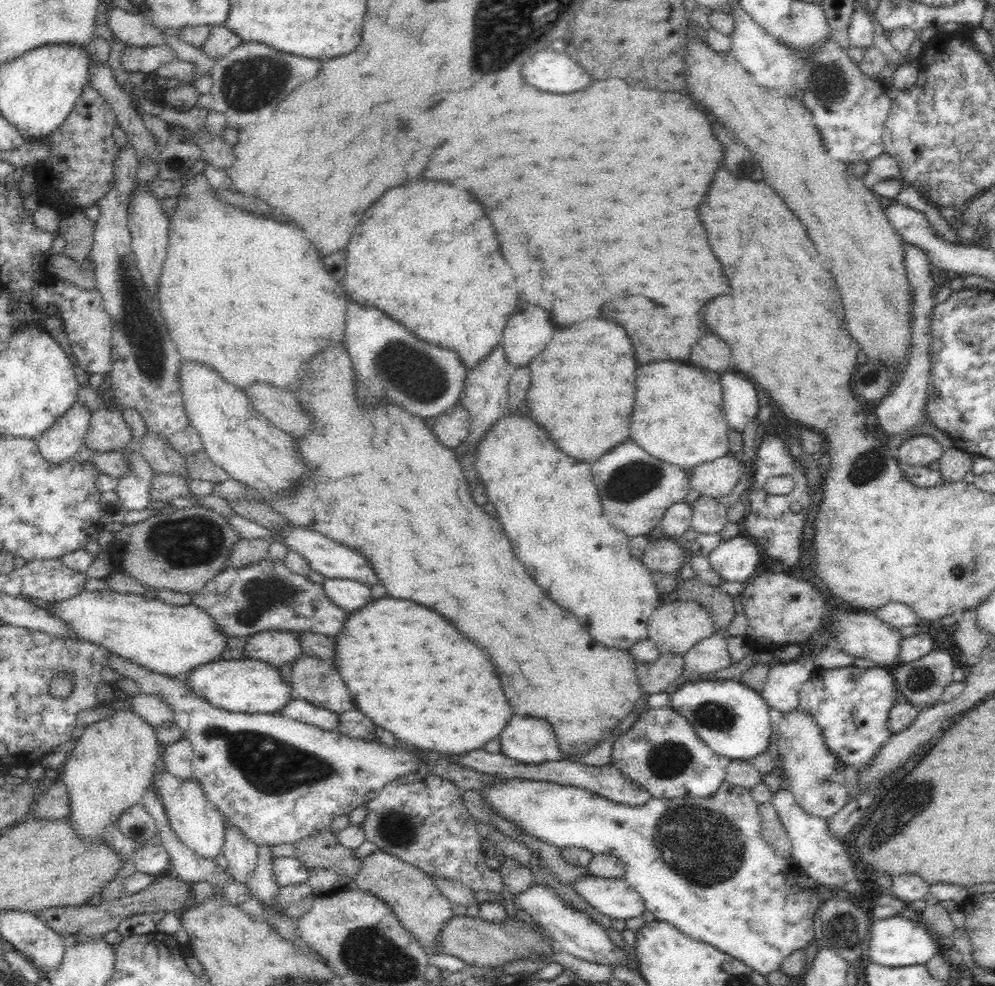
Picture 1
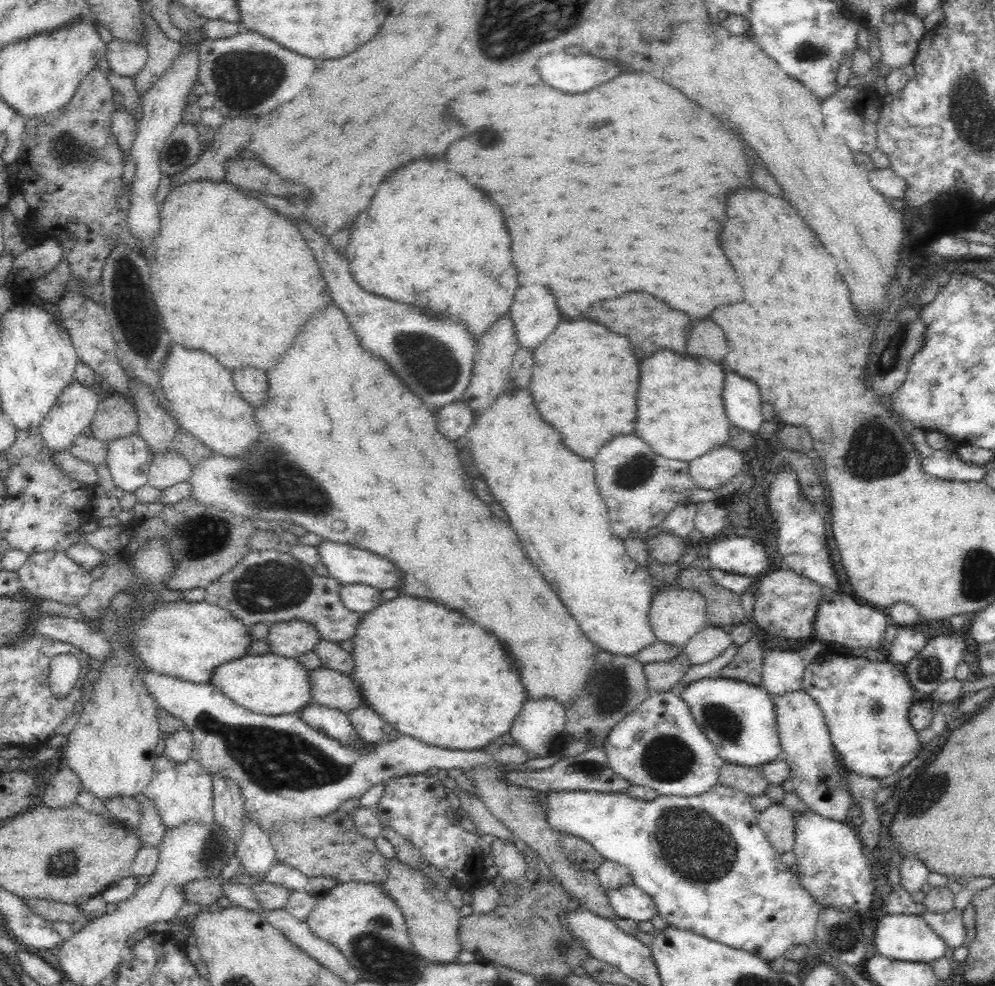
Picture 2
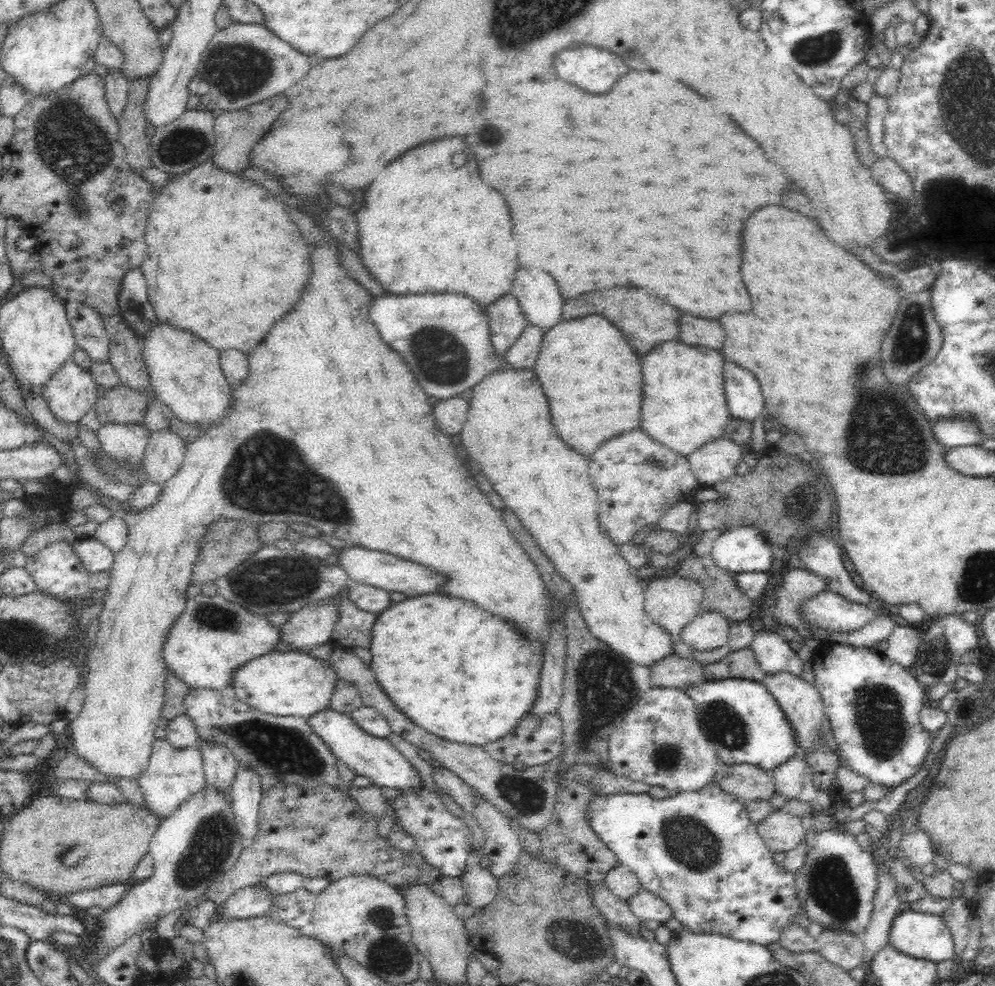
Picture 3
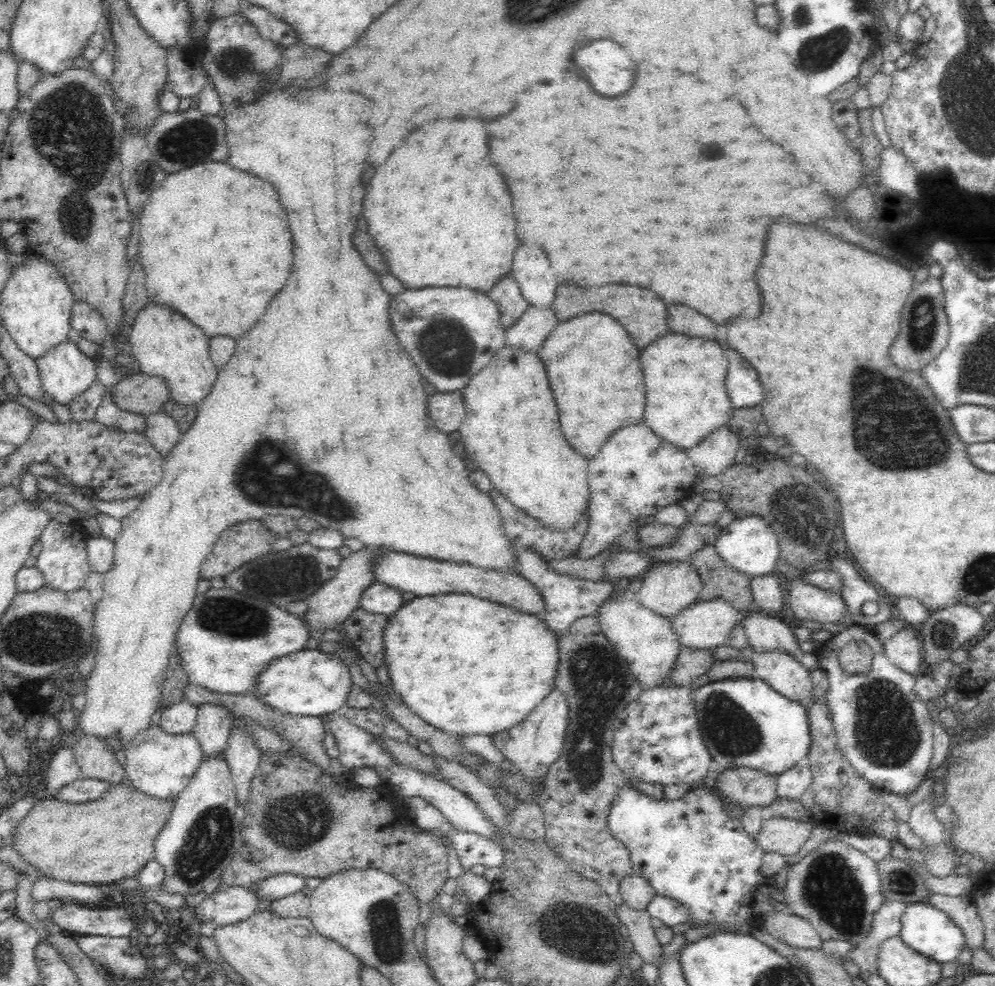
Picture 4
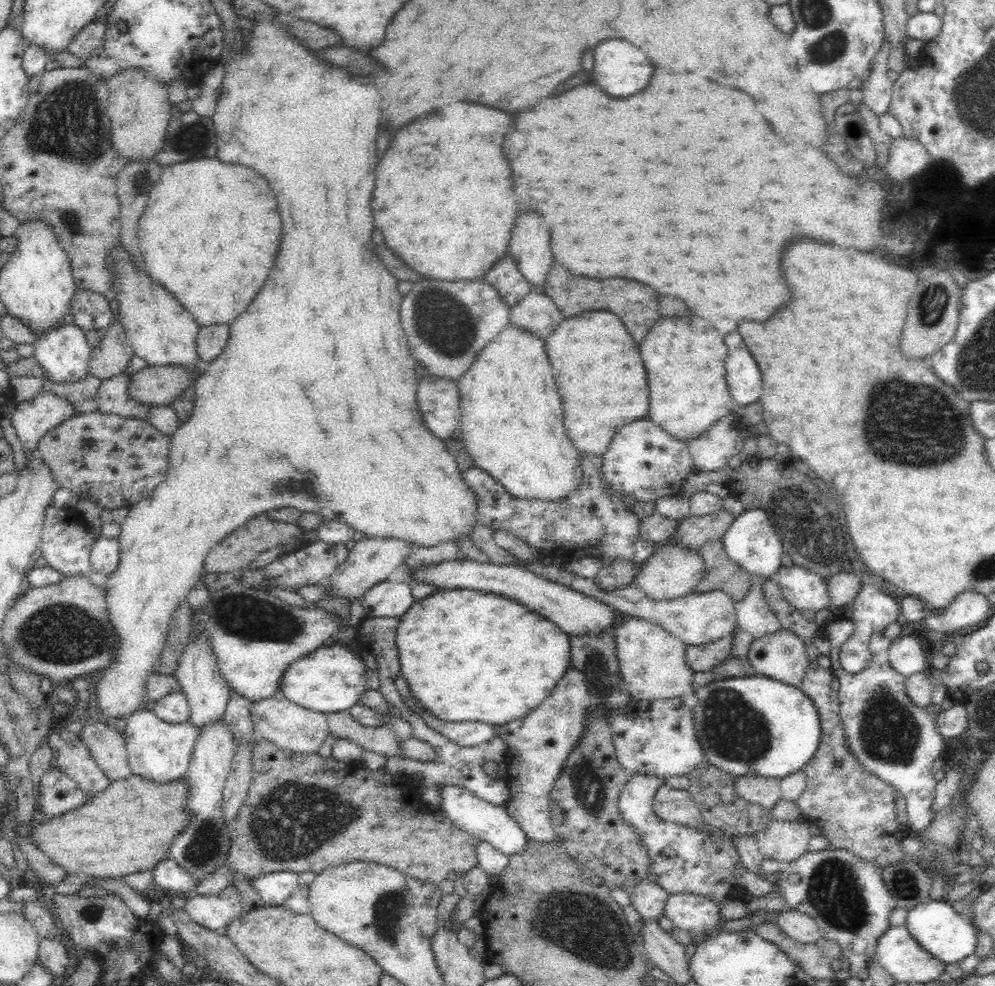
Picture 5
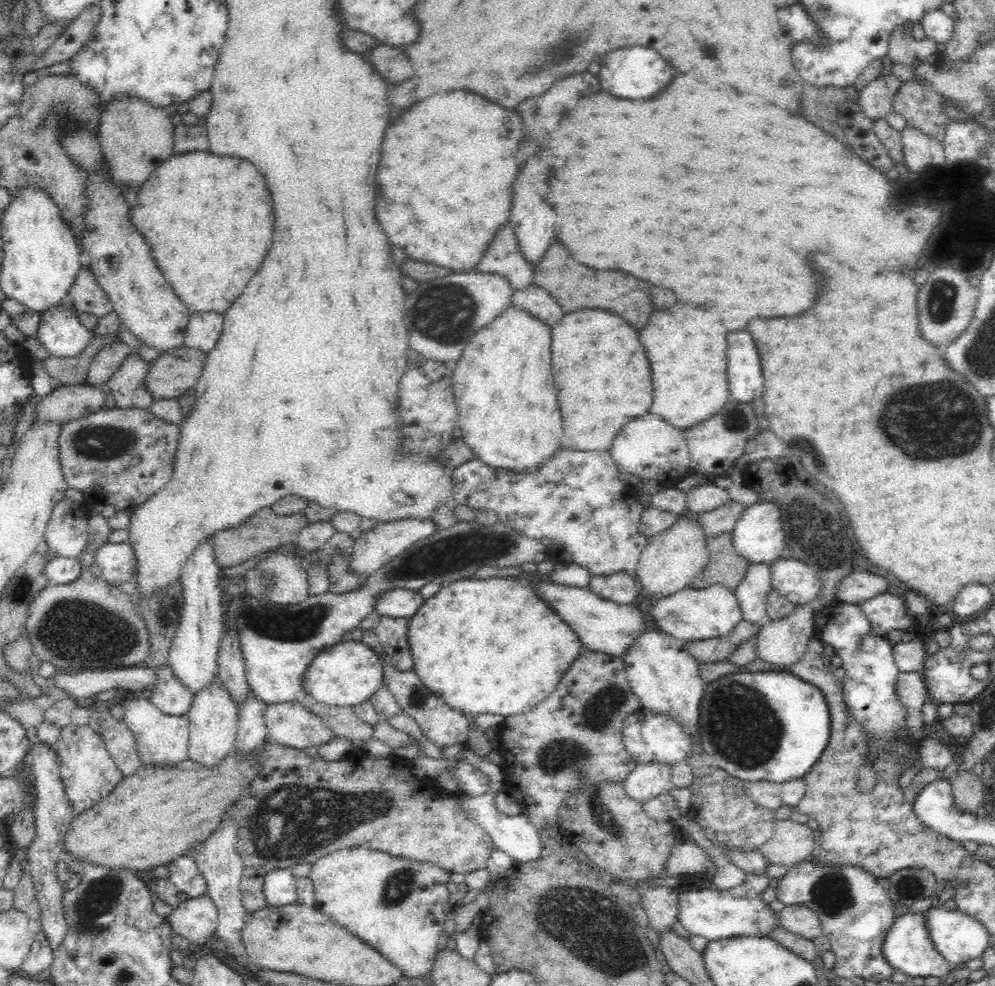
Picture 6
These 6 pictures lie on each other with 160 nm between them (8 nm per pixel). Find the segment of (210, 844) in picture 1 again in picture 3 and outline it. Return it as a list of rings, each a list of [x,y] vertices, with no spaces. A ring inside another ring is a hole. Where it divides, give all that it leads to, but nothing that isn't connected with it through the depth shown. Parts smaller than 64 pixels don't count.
[[[155,740],[149,765],[136,778],[139,789],[146,800],[147,808],[158,816],[158,820],[168,818],[190,797],[207,787],[203,769],[203,756],[197,746],[176,749],[167,740]]]

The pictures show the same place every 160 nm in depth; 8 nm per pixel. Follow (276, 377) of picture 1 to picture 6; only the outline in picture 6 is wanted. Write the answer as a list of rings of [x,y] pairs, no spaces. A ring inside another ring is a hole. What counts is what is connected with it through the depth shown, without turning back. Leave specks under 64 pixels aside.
[[[210,151],[173,154],[140,187],[131,221],[149,243],[150,255],[192,315],[224,314],[262,264],[274,230],[274,208],[262,174],[242,158],[220,158]]]

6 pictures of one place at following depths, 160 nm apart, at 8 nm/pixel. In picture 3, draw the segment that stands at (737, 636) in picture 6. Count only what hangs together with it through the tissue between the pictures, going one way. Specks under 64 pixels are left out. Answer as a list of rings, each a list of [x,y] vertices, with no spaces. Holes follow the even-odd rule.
[[[673,653],[650,664],[653,687],[670,687],[685,691],[686,688],[706,680],[703,665],[690,657]]]

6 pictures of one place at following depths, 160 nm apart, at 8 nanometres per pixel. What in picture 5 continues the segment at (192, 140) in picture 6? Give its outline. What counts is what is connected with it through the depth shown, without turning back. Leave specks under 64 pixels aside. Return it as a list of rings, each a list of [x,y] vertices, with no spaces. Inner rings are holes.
[[[190,110],[170,119],[162,148],[156,150],[154,160],[165,167],[187,160],[216,158],[217,152],[217,132],[213,118],[200,116]]]

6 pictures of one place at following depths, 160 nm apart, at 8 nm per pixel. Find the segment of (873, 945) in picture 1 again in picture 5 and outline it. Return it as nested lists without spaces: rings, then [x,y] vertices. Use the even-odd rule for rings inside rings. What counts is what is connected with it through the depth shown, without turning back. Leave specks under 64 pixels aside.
[[[930,898],[928,902],[916,904],[908,910],[906,927],[919,946],[938,958],[946,965],[959,963],[960,960],[975,952],[977,931],[970,921],[956,913],[950,903]]]

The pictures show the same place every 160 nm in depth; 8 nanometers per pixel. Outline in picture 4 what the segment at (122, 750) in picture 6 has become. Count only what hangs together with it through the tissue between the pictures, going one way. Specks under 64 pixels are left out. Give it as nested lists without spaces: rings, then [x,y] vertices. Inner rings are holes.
[[[84,736],[74,744],[72,753],[82,776],[86,778],[100,779],[113,785],[120,783],[122,778],[127,776],[116,755],[98,738]]]

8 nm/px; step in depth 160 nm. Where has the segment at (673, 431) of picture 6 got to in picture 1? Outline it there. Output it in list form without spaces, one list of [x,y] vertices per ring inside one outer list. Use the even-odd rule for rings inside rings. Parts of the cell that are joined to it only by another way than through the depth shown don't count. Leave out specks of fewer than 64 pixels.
[[[628,440],[598,458],[591,468],[599,500],[611,524],[629,537],[648,534],[661,525],[669,506],[684,501],[692,491],[688,472],[648,456]]]

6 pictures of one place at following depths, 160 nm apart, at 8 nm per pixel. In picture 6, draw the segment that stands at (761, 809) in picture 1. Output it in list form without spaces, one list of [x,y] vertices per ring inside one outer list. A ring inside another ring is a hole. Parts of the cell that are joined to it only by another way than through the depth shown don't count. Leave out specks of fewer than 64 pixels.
[[[776,820],[772,836],[758,846],[764,858],[771,864],[792,866],[810,858],[815,839],[812,830],[804,823],[788,820]]]

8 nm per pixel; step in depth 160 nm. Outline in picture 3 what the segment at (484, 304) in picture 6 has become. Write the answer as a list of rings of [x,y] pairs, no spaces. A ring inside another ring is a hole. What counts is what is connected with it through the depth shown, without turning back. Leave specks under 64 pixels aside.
[[[384,294],[370,298],[370,322],[390,349],[402,356],[431,401],[458,396],[505,363],[490,345],[486,310],[458,294]]]

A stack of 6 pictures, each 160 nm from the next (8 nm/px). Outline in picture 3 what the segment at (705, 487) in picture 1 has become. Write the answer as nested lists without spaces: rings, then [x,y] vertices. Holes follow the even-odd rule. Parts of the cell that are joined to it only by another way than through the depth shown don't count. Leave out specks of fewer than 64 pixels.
[[[722,436],[701,446],[686,458],[701,487],[734,477],[735,468],[743,458],[742,446]]]

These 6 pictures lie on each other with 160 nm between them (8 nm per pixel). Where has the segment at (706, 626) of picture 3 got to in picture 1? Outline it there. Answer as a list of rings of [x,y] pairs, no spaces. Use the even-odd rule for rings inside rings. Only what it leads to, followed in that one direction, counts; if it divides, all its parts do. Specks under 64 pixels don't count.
[[[716,633],[703,638],[683,654],[683,680],[691,680],[700,674],[716,674],[736,665],[730,656],[726,639]]]

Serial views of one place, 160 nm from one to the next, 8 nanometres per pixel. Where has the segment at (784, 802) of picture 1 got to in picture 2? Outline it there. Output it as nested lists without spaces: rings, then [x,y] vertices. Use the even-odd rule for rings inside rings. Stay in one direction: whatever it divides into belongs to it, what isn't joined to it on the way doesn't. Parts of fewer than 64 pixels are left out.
[[[812,811],[792,812],[794,819],[793,852],[797,856],[800,884],[822,907],[831,906],[862,915],[873,901],[875,880],[871,863],[865,857],[858,831],[847,823],[827,819]]]

